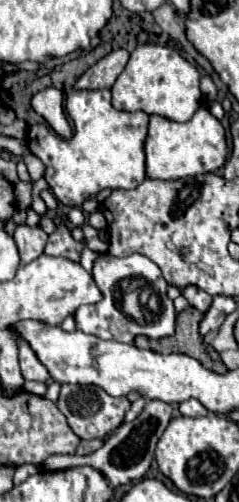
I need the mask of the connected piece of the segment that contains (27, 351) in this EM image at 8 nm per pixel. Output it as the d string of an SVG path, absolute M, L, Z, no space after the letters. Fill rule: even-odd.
M19 344L19 366L25 380L37 380L37 382L49 380L49 372L45 370L45 366L41 366L39 358L33 354L29 344Z

